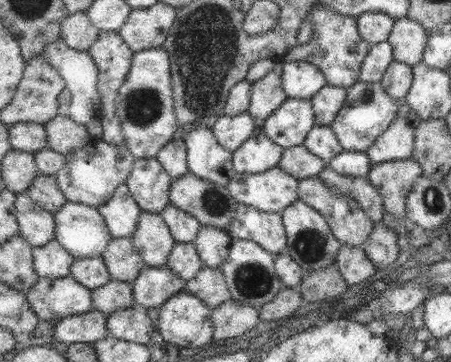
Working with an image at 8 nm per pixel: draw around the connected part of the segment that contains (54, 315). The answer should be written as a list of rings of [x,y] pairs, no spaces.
[[[72,276],[65,278],[40,277],[36,284],[26,291],[30,306],[41,320],[51,323],[61,321],[71,315],[86,314],[94,307],[93,290],[79,283]]]

